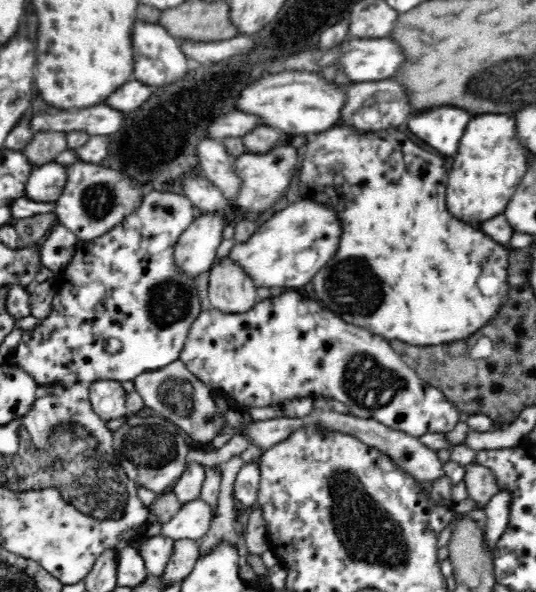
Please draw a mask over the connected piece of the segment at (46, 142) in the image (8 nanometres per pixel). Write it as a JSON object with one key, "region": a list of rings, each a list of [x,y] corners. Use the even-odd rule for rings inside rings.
{"region":[[[35,133],[33,140],[22,152],[34,167],[53,162],[68,148],[64,133]]]}

